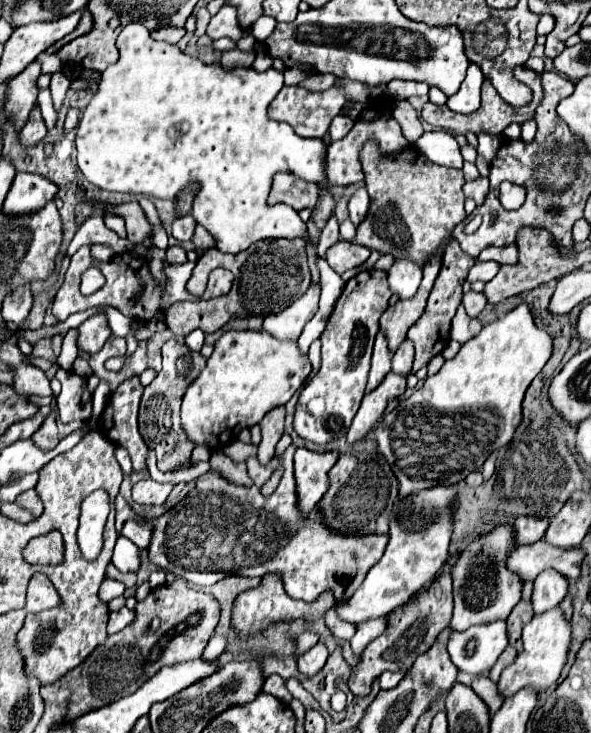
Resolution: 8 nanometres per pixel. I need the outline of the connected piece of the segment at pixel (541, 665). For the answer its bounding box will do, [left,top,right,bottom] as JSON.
[498,606,572,698]

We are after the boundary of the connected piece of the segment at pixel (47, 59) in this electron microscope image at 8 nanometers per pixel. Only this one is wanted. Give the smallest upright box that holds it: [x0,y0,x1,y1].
[38,54,64,74]

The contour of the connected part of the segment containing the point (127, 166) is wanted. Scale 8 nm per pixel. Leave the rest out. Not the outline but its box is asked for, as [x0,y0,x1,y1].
[76,22,326,254]

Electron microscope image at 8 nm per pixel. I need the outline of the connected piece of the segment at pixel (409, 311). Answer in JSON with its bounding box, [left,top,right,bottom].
[380,250,442,352]

